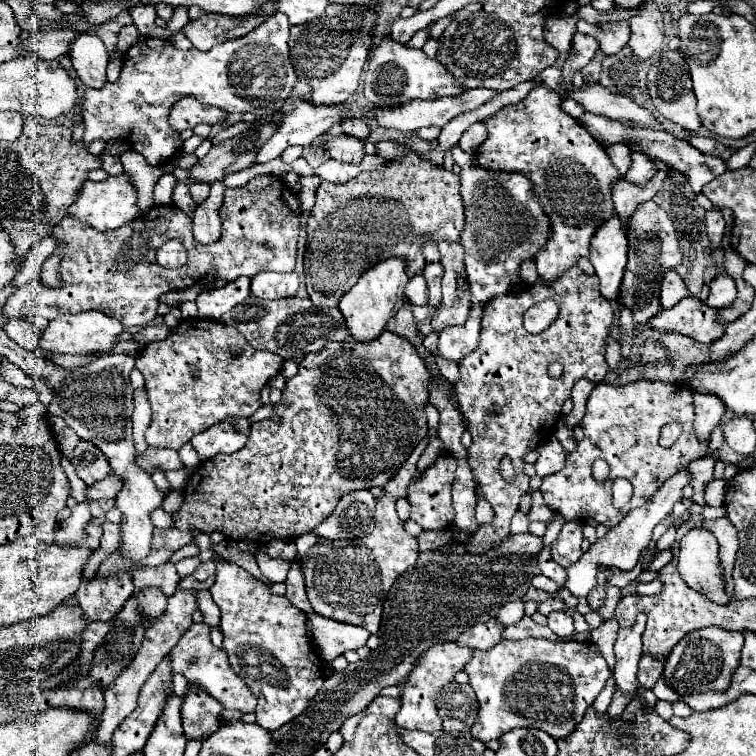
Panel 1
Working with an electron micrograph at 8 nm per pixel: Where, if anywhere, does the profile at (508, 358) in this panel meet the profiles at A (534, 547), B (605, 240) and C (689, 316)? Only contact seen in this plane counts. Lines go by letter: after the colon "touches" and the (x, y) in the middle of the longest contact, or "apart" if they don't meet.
A: touches (502, 541)
B: touches (599, 288)
C: apart

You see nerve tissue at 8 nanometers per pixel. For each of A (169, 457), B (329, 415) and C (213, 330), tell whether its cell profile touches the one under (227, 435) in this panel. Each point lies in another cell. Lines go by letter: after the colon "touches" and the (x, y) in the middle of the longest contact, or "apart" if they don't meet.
A: apart
B: touches (231, 452)
C: touches (216, 423)

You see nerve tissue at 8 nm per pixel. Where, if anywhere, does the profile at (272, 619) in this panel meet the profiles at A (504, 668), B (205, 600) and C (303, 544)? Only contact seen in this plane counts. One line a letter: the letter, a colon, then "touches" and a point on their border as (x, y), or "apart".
A: apart
B: touches (217, 605)
C: apart

